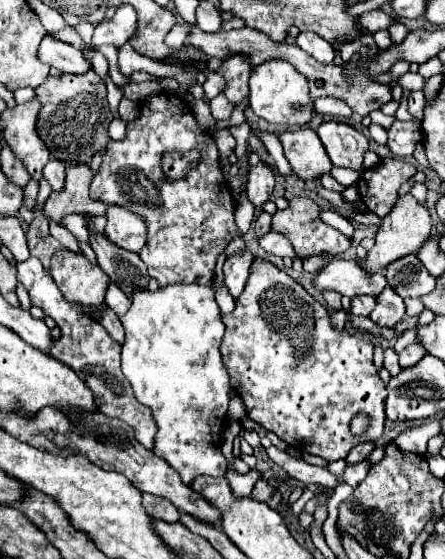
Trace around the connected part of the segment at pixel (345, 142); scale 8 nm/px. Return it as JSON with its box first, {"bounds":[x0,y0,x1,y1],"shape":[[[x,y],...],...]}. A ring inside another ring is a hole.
{"bounds":[318,121,368,171],"shape":[[[326,121],[318,127],[318,137],[336,167],[364,171],[362,159],[368,151],[368,139],[348,123]]]}

